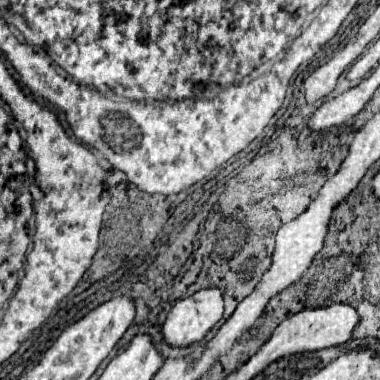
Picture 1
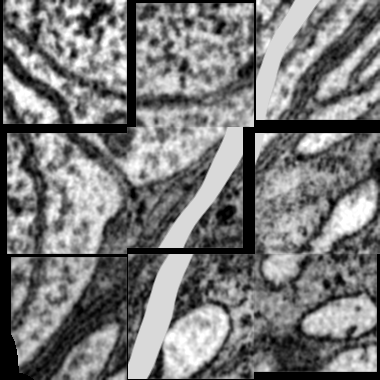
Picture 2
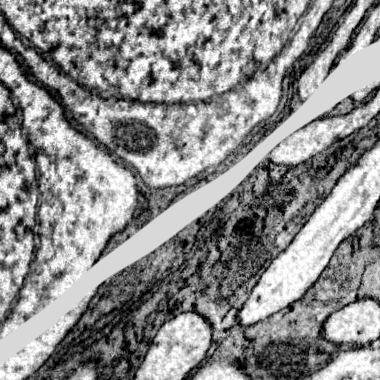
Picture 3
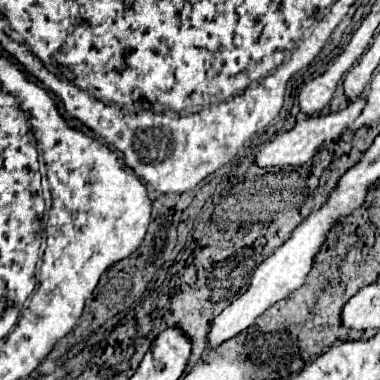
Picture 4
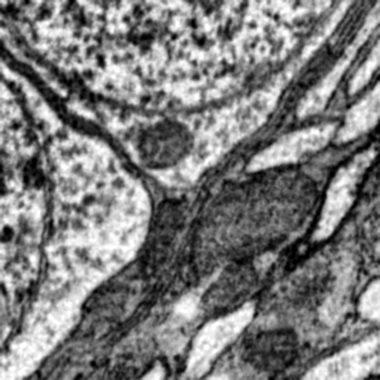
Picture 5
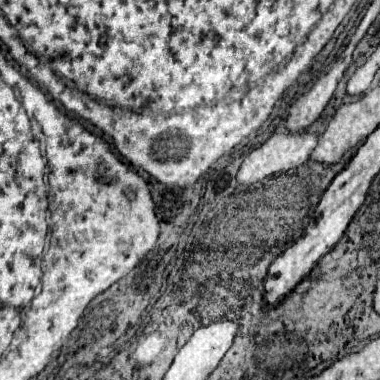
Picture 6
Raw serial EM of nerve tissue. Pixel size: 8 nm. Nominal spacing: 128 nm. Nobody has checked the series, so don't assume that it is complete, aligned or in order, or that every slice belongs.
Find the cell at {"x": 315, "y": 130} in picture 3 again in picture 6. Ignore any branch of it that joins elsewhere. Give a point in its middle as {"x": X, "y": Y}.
{"x": 283, "y": 152}

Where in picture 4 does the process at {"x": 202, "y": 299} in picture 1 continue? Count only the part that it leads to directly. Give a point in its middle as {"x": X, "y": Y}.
{"x": 167, "y": 359}

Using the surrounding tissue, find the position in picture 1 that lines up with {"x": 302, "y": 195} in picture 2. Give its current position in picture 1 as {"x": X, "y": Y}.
{"x": 293, "y": 185}

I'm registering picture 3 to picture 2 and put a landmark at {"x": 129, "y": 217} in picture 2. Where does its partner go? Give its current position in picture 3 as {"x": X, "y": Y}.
{"x": 142, "y": 219}

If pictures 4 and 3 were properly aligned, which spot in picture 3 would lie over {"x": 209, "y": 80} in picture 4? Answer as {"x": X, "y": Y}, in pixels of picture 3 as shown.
{"x": 206, "y": 76}

